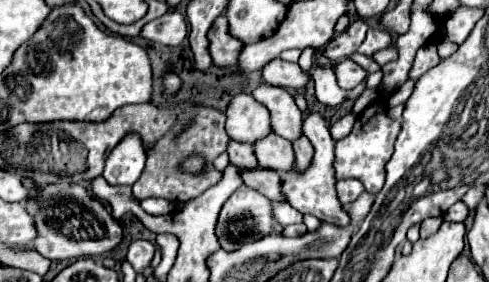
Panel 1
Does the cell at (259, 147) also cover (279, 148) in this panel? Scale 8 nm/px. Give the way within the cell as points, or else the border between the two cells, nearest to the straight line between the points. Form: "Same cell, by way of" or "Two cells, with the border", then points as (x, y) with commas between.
Same cell, by way of (269, 148)

